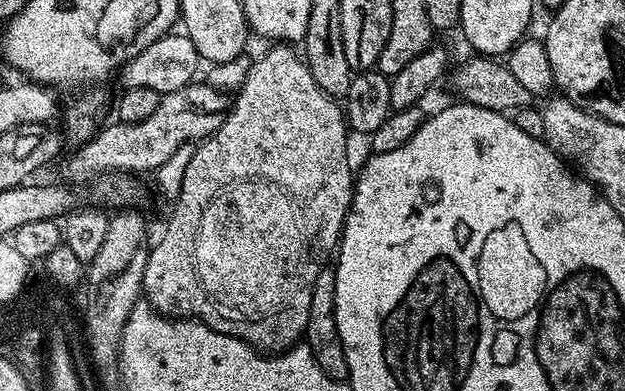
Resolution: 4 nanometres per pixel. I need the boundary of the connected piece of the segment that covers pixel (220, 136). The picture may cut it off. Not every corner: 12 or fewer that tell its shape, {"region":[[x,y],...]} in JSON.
{"region":[[289,43],[195,147],[142,290],[277,354],[354,200]]}

